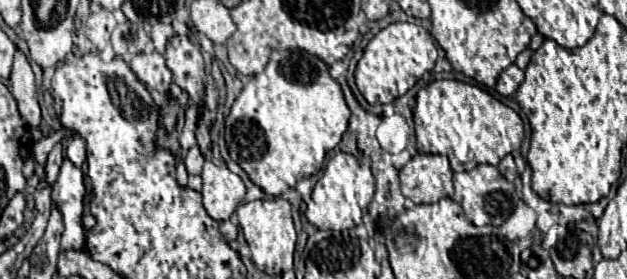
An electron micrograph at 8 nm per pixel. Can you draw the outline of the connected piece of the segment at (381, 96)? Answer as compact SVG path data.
M394 22L390 26L386 26L384 30L380 30L364 48L364 56L360 58L358 66L356 66L356 86L360 90L360 94L368 100L368 104L388 104L392 100L396 100L398 96L406 94L420 78L424 72L430 72L434 68L434 62L438 58L438 48L432 38L428 34L428 30L424 30L418 24L410 24L410 22Z

